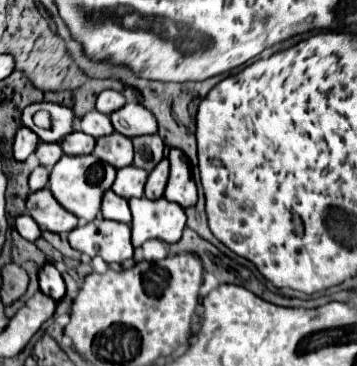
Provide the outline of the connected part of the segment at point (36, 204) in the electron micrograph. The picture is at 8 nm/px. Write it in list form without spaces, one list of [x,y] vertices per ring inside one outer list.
[[[48,188],[30,194],[26,200],[26,208],[28,208],[28,214],[40,224],[42,230],[50,230],[54,234],[70,232],[78,224],[78,218],[72,216],[68,210],[64,210],[54,200]]]

